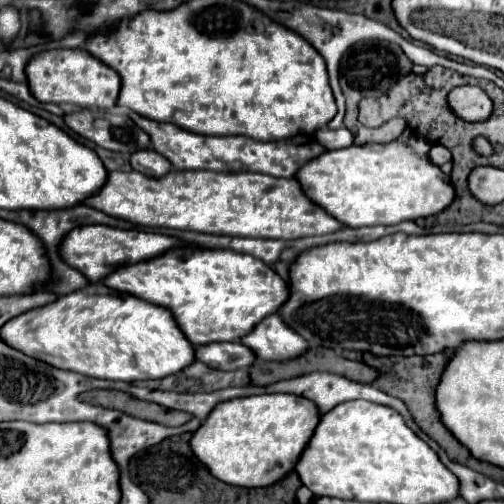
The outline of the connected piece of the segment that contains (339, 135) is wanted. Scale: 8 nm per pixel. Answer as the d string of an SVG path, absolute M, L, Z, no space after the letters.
M346 127L336 129L336 131L320 129L320 131L316 131L316 141L320 141L326 149L344 149L354 143L354 137Z

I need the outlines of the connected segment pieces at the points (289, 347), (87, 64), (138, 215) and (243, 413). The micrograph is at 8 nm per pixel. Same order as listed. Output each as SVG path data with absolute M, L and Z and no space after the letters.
M278 313L260 321L252 333L242 337L242 343L250 347L262 361L288 361L308 351L306 339L298 337L298 333L282 323Z
M54 49L38 53L26 65L28 87L40 103L72 103L82 109L110 109L118 101L120 75L84 49Z
M112 171L106 185L86 201L86 205L100 209L112 217L126 219L142 227L166 227L184 229L216 235L236 235L236 237L264 237L264 239L300 239L336 233L344 229L340 221L316 205L304 191L298 179L276 179L262 173L212 173L212 171L170 171L160 179L144 177L142 173Z
M278 393L230 399L208 415L202 427L192 435L190 447L216 479L246 489L270 487L294 471L318 421L318 405L298 395Z

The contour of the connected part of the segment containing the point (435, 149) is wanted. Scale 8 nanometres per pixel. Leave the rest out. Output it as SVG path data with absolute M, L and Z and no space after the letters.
M438 143L432 145L432 149L430 149L430 159L432 159L432 163L436 163L436 165L444 165L446 161L452 159L452 155L450 155L450 151L448 151L444 145Z

